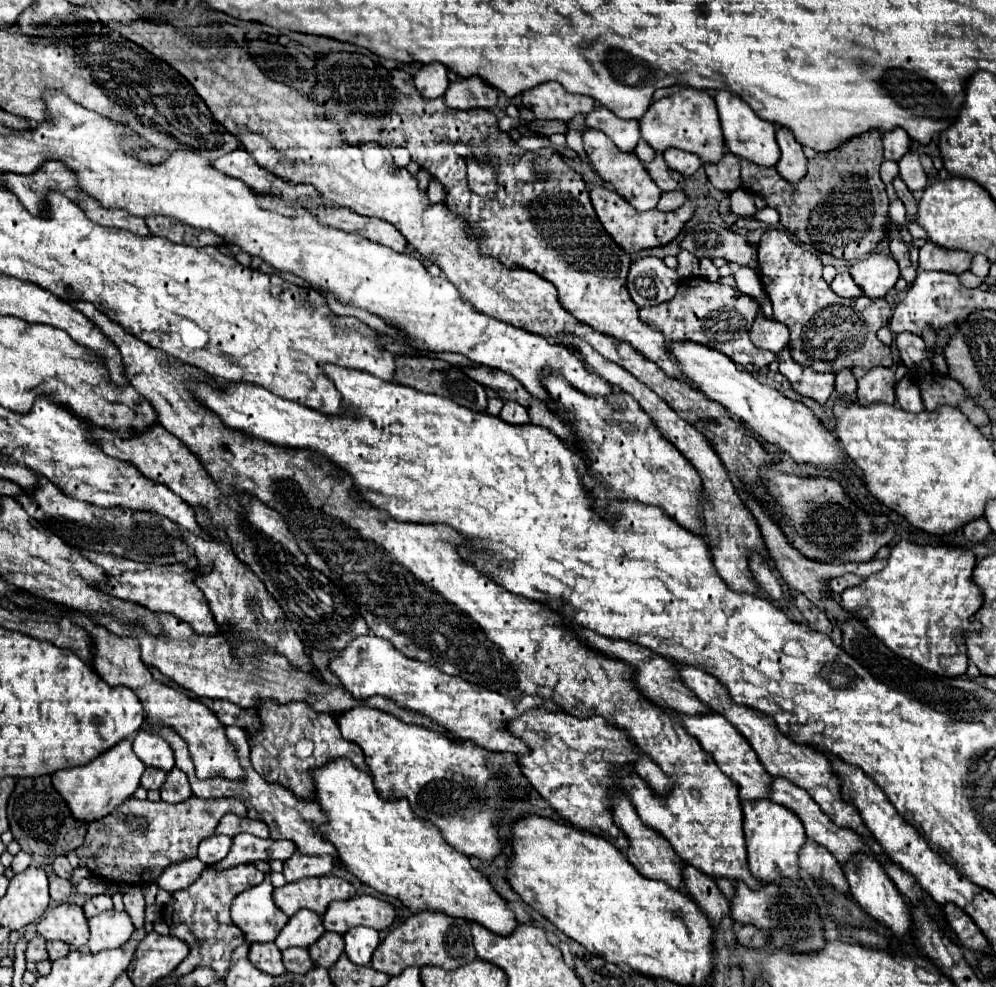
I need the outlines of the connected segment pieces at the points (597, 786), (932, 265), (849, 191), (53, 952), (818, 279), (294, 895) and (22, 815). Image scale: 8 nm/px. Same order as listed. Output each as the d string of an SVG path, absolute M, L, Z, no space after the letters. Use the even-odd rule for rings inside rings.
M539 706L507 722L505 728L529 746L529 754L517 756L517 764L523 776L547 800L547 804L557 814L561 814L561 818L565 818L565 822L569 822L571 826L605 838L621 852L627 852L629 842L625 834L615 828L613 818L609 814L607 794L611 788L615 788L613 770L621 768L623 764L635 762L637 774L645 778L657 794L665 794L671 788L667 776L647 756L641 756L633 748L629 736L619 728L613 728L601 716L575 718L563 710L555 712Z
M927 242L919 248L919 268L921 270L941 270L951 274L961 274L969 270L971 254L961 250L947 250L933 242Z
M871 128L861 136L845 140L839 148L817 152L807 164L807 174L795 184L785 180L775 166L767 168L741 160L741 188L749 194L761 196L767 206L775 208L781 216L781 224L795 234L799 242L817 248L823 246L825 252L831 252L837 258L859 260L875 250L885 238L883 230L889 198L885 184L879 178L881 162L877 160L883 162L881 132Z
M49 940L47 942L47 952L49 952L49 960L57 960L57 958L63 958L69 954L69 946L65 942L59 942L59 940Z
M767 230L761 236L757 252L763 290L773 304L775 320L783 322L791 332L789 350L797 364L811 366L823 374L835 374L853 366L869 370L871 366L893 364L889 346L877 340L877 330L885 326L891 316L891 308L883 298L837 296L821 276L819 256L803 250L781 230Z
M337 876L303 878L297 882L287 882L273 892L275 904L293 916L299 908L309 908L317 914L325 914L327 904L333 900L349 900L355 896L355 886Z
M49 774L39 778L19 778L15 792L11 794L7 804L7 816L11 832L15 840L21 844L21 850L37 856L39 860L55 858L59 854L77 850L87 834L87 822L75 820L71 816L69 806L63 802L61 794L53 788ZM47 832L51 834L51 842L45 838Z

